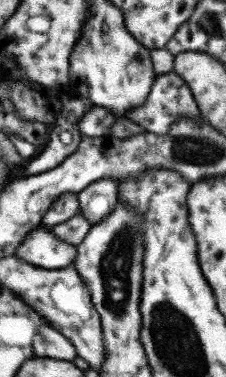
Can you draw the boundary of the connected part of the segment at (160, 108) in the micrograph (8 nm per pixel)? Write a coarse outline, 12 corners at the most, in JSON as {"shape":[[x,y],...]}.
{"shape":[[156,75],[126,118],[164,135],[180,117],[200,117],[188,85]]}

